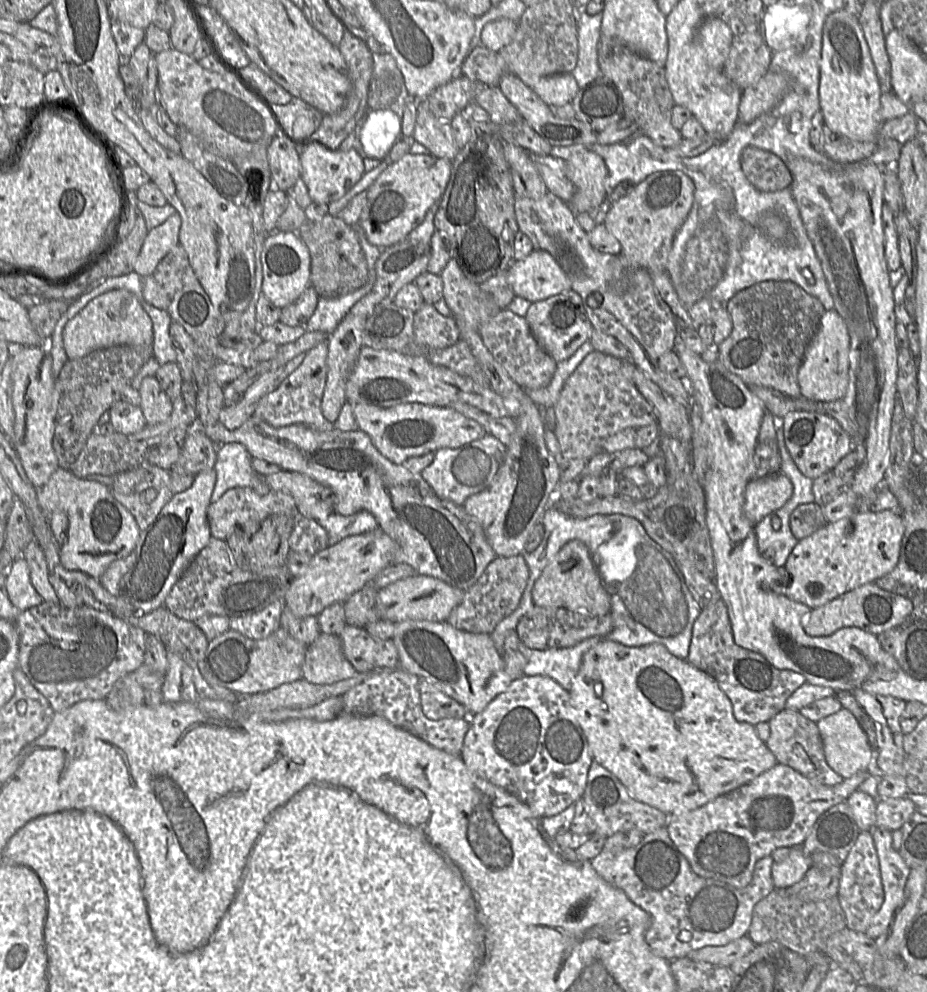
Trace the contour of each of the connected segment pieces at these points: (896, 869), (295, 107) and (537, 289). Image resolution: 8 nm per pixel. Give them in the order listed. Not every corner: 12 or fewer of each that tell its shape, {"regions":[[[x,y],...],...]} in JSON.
{"regions":[[[871,830],[884,901],[865,934],[881,936],[904,898],[911,867],[892,831]],[[297,97],[272,105],[281,127],[295,138],[310,137],[324,117]],[[534,250],[507,269],[516,297],[532,304],[571,290],[554,257]]]}

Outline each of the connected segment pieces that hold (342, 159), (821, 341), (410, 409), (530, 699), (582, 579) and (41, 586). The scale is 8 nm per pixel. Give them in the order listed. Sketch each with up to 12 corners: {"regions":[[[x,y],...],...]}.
{"regions":[[[301,149],[312,202],[330,204],[365,174],[355,149]],[[826,310],[798,371],[801,397],[842,399],[849,337]],[[355,404],[358,429],[397,465],[487,434],[450,407]],[[513,680],[468,715],[460,757],[539,818],[593,757],[569,691]],[[571,540],[532,589],[539,607],[591,616],[611,600],[588,547]],[[33,539],[22,553],[43,602],[60,604],[45,554]]]}

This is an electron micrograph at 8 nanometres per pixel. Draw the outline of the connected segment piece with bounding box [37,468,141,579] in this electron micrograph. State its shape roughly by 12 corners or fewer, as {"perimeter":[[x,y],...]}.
{"perimeter":[[59,468],[37,500],[68,516],[60,561],[100,579],[141,530],[110,486]]}

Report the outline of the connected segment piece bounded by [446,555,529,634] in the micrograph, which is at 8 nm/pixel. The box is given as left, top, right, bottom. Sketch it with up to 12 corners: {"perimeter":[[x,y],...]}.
{"perimeter":[[496,557],[446,622],[491,634],[519,606],[529,569]]}

